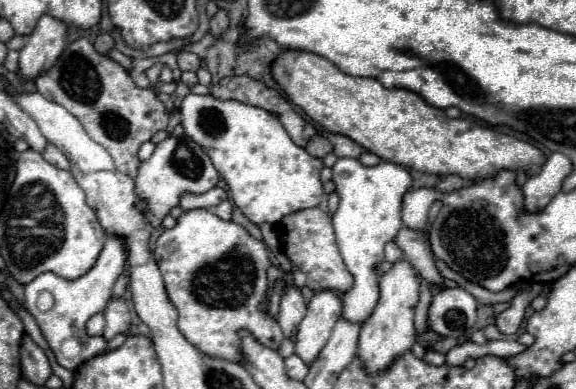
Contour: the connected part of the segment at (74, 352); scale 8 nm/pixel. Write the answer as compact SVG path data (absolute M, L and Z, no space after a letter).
M107 234L105 248L101 250L95 266L81 278L69 282L65 278L53 276L51 272L35 278L25 286L25 308L37 318L37 324L49 342L57 362L65 366L67 370L79 368L83 362L89 358L103 354L105 352L105 338L103 336L89 336L85 332L85 322L97 314L103 312L111 298L111 288L117 280L119 274L125 270L125 260L127 260L127 248L125 248L125 238Z

